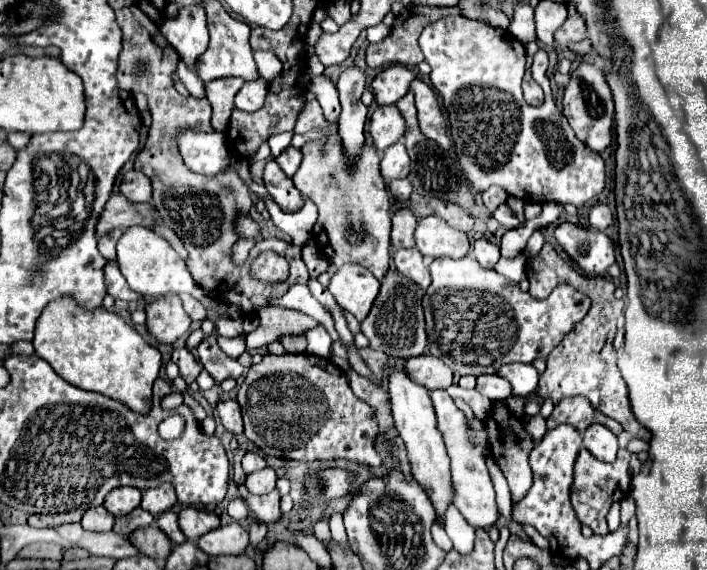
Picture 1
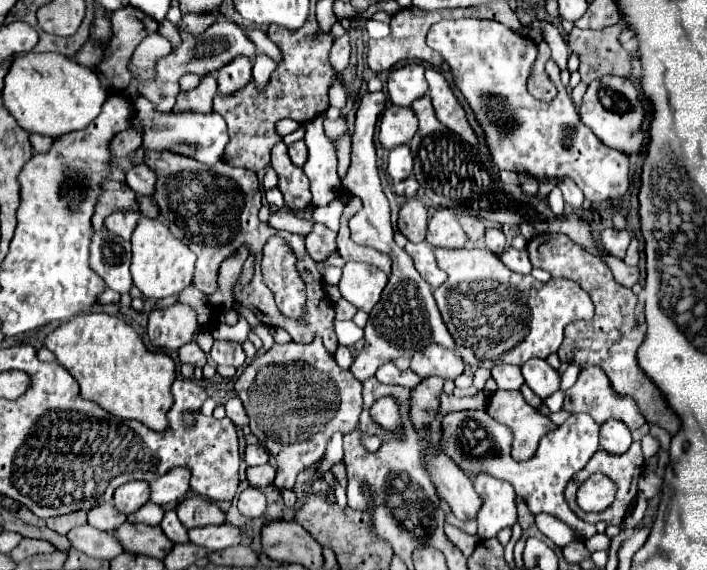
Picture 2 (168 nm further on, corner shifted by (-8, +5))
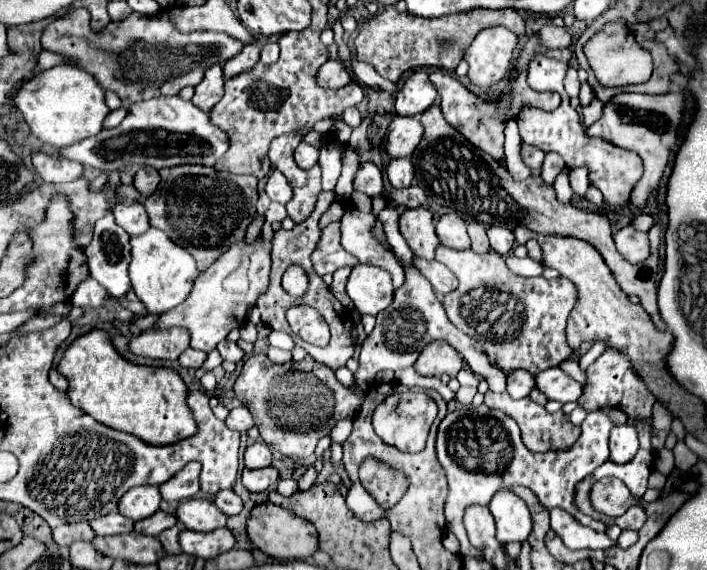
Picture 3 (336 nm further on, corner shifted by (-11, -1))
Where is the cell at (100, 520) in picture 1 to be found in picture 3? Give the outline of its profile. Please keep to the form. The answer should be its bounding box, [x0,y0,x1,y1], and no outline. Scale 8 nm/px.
[90,513,134,535]

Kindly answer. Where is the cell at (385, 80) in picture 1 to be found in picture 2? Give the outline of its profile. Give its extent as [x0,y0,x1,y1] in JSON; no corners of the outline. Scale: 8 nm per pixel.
[387,63,427,107]

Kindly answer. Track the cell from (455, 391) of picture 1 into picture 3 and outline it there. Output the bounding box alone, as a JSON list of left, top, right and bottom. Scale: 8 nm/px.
[456,369,480,387]

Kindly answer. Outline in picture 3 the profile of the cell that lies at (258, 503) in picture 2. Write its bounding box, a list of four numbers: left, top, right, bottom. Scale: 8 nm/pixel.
[214,489,243,517]

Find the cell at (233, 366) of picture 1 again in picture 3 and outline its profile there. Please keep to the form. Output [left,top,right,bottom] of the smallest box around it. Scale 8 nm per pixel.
[216,339,244,363]

